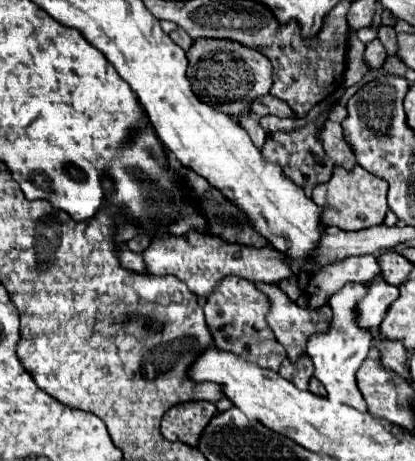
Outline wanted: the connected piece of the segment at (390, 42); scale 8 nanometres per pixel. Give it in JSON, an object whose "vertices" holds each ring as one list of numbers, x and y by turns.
{"vertices":[[380,27,378,31,378,39,384,43,386,51,390,57,398,57,398,45,396,45,396,31,392,27]]}

